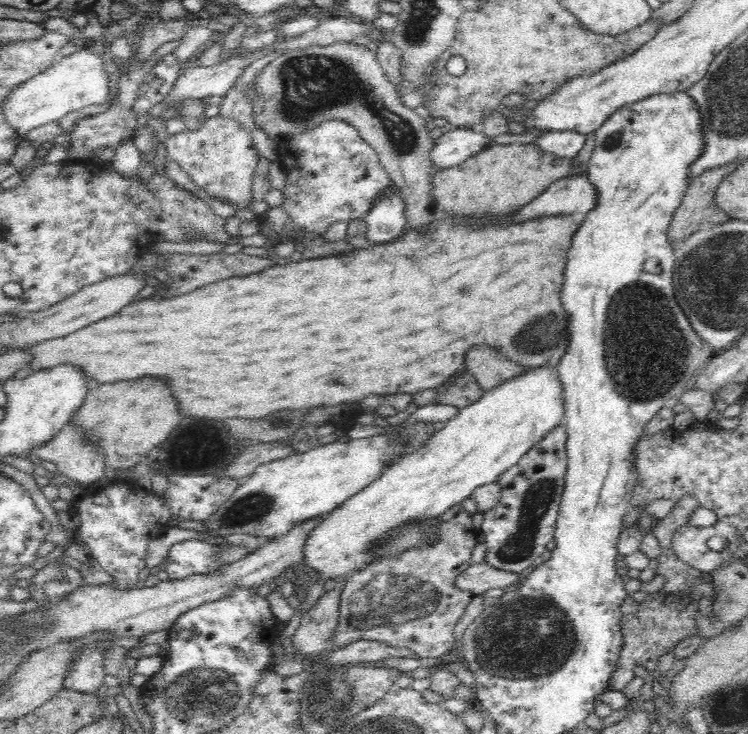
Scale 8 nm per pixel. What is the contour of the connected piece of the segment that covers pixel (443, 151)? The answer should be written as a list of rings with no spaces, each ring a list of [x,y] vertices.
[[[453,128],[435,140],[431,151],[431,160],[435,171],[458,166],[468,158],[490,148],[490,137],[486,137],[480,128]]]

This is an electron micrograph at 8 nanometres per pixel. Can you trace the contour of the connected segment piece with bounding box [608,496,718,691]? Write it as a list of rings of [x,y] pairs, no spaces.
[[[682,496],[670,513],[661,519],[649,530],[659,540],[661,554],[659,556],[657,574],[666,579],[666,584],[662,590],[648,594],[644,601],[640,603],[638,612],[624,615],[621,619],[623,646],[618,659],[618,666],[610,678],[608,690],[624,689],[630,684],[634,676],[634,667],[643,665],[647,660],[658,660],[661,656],[674,652],[678,643],[685,638],[698,636],[698,629],[693,626],[696,616],[699,614],[698,608],[700,600],[707,598],[714,602],[716,600],[716,587],[714,587],[713,577],[706,572],[700,572],[685,562],[682,562],[672,549],[671,540],[677,529],[687,528],[688,517],[699,506],[698,500],[693,496]]]

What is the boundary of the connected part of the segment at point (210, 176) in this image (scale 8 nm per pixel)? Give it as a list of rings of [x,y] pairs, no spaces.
[[[217,115],[206,120],[199,130],[184,129],[180,134],[171,134],[165,148],[168,159],[175,161],[194,184],[214,198],[227,200],[234,208],[238,208],[238,215],[253,204],[253,176],[260,162],[260,154],[252,133],[238,121]]]

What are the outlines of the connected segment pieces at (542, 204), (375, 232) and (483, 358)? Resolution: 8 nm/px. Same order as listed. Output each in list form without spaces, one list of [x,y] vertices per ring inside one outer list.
[[[567,175],[555,180],[532,202],[518,208],[508,222],[520,222],[540,216],[554,216],[558,214],[586,214],[597,203],[597,190],[586,175]]]
[[[396,186],[386,188],[363,217],[367,223],[366,239],[371,244],[388,244],[407,232],[406,203]]]
[[[476,345],[465,352],[466,370],[483,390],[490,390],[503,380],[524,374],[528,368],[506,358],[494,347]]]

